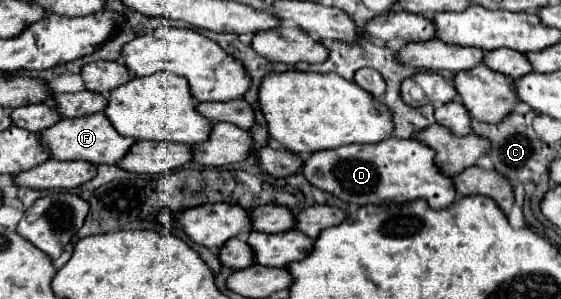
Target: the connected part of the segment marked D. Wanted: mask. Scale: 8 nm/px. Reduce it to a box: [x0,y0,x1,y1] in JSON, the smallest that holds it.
[303,138,457,210]

